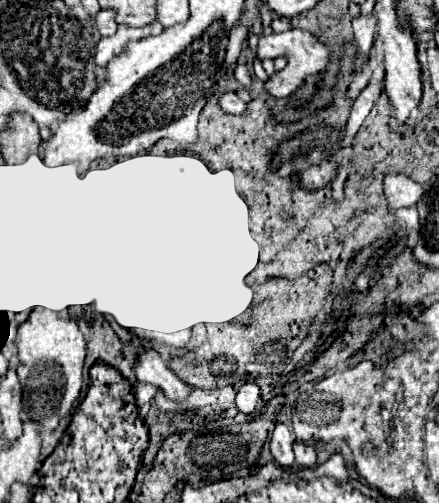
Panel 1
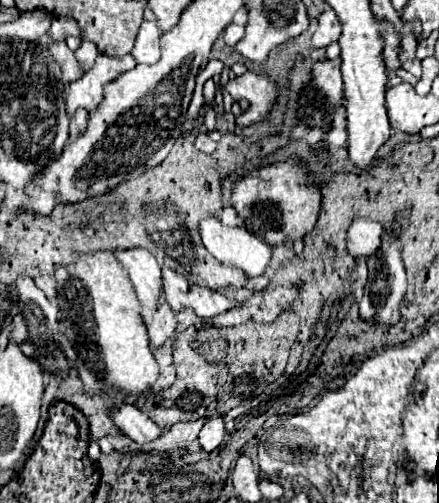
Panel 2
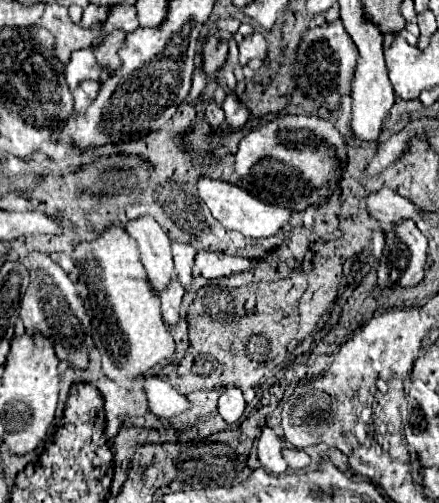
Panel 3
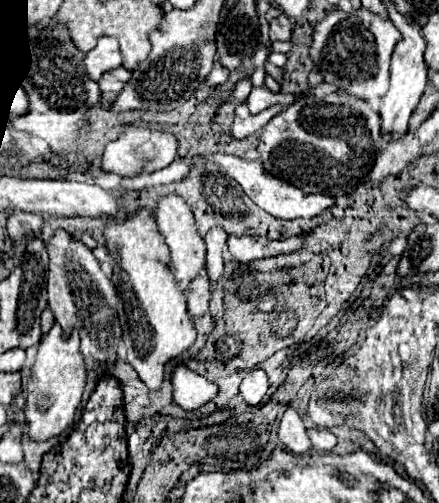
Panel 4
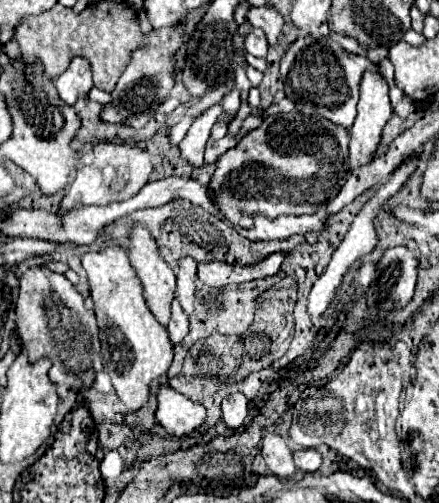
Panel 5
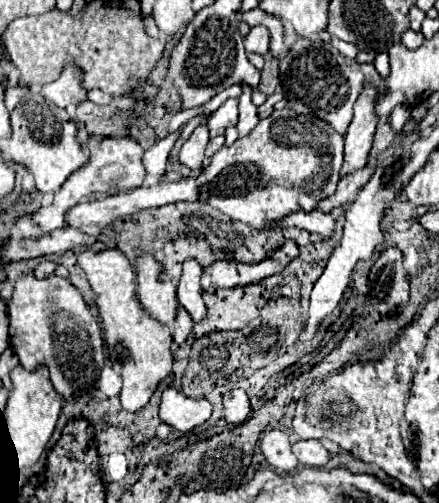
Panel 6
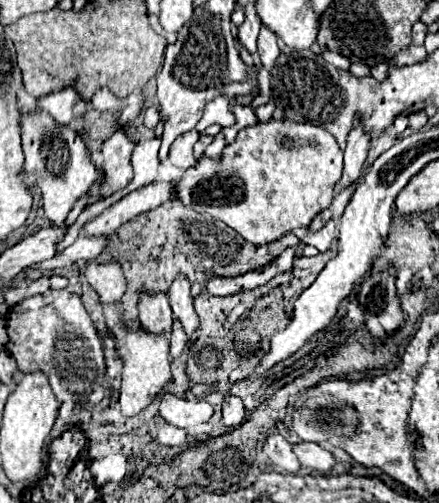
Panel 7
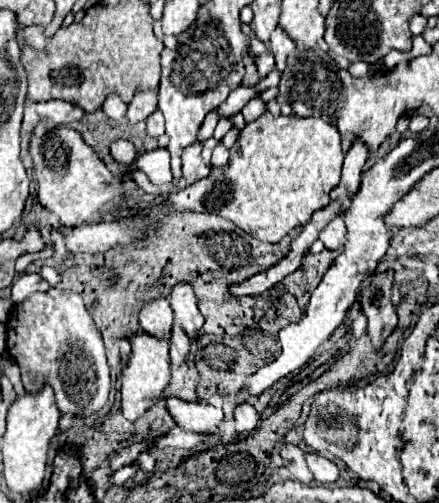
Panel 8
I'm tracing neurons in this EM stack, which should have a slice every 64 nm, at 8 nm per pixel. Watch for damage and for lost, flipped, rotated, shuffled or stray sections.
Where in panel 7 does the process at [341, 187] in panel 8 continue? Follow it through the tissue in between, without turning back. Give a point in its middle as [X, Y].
[355, 153]

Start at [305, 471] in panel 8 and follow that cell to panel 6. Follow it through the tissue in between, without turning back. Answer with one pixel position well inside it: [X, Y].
[275, 448]

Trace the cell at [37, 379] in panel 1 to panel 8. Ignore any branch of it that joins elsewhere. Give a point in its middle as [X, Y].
[33, 422]

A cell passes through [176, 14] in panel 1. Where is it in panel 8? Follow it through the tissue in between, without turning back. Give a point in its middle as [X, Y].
[180, 12]

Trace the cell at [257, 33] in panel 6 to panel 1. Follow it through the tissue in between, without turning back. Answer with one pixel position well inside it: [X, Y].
[305, 56]

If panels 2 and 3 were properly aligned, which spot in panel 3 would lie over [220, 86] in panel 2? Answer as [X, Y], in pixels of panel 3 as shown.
[227, 47]

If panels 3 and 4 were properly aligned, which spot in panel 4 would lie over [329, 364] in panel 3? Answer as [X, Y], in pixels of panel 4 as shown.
[355, 338]

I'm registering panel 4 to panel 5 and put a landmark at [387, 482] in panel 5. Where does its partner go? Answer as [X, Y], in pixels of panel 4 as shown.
[410, 468]

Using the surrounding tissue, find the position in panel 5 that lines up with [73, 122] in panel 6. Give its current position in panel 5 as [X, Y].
[77, 123]

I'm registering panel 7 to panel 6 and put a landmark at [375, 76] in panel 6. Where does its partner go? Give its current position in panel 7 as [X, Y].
[374, 84]

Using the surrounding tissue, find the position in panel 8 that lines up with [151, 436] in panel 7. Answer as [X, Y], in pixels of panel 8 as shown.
[156, 437]

